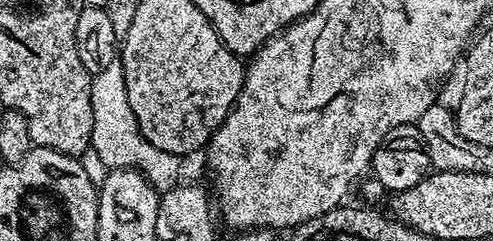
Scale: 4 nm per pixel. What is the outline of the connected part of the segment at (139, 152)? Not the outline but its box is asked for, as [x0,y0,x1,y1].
[90,59,181,195]

